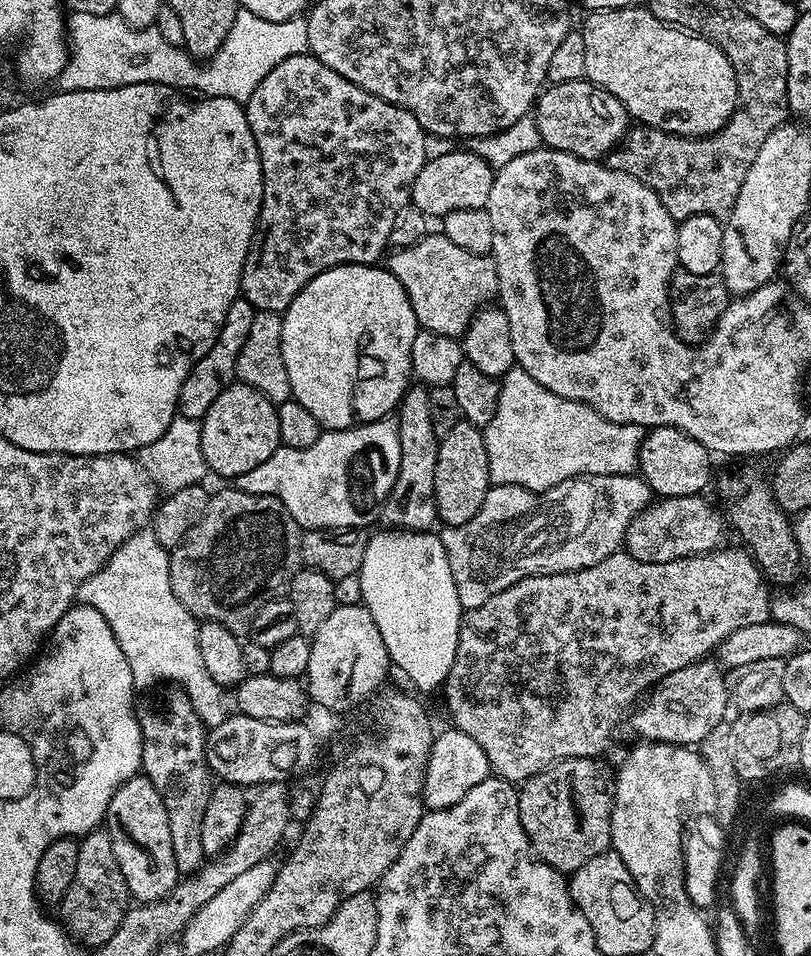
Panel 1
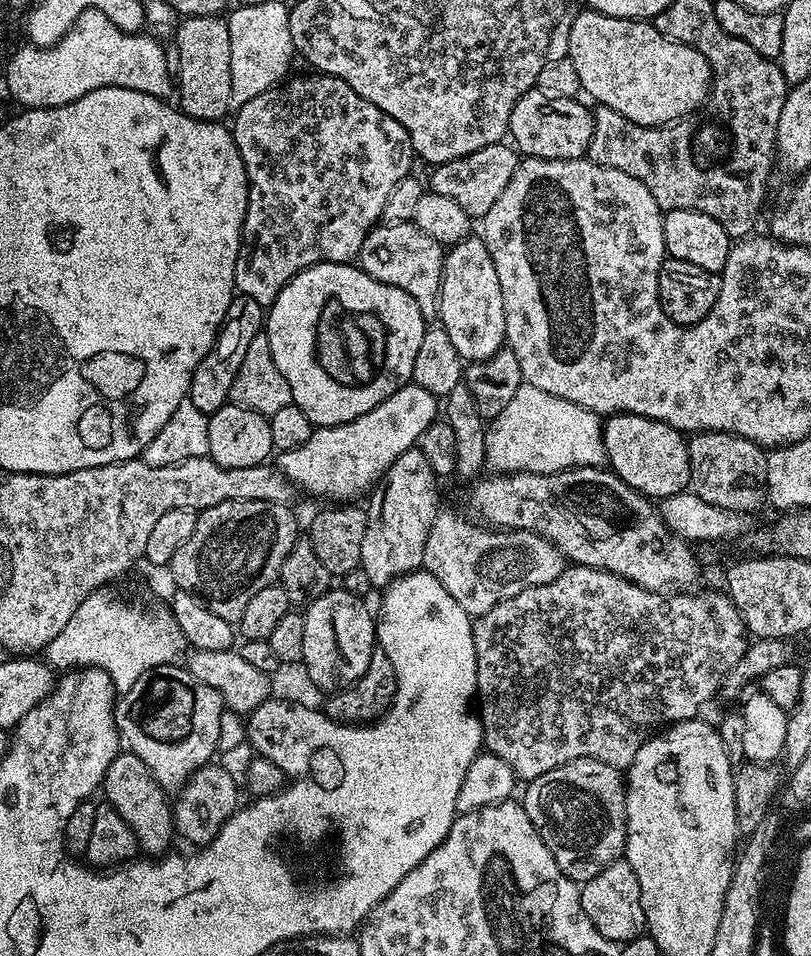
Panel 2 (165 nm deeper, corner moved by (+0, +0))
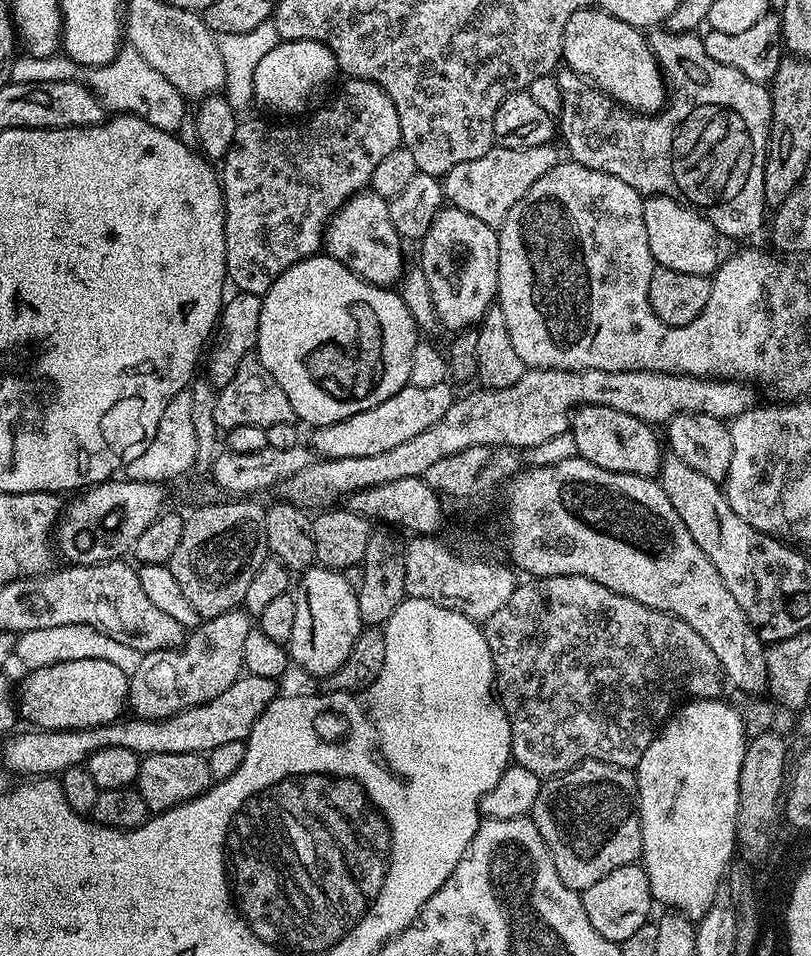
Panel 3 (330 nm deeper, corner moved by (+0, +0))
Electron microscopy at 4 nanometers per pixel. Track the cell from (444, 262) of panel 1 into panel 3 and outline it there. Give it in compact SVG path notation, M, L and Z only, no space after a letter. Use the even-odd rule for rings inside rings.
M371 190L350 197L332 215L328 227L324 230L323 247L327 255L347 264L355 276L361 276L369 284L392 286L403 277L406 265L404 265L404 252L400 249L400 244L402 245L402 237L397 234L390 222L388 201Z

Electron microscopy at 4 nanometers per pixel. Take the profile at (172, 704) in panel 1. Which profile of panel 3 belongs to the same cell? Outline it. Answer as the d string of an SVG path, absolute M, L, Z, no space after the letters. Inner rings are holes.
M233 610L197 624L187 633L184 643L178 648L163 648L157 652L143 653L138 670L130 673L127 707L131 711L133 708L136 711L133 713L141 720L164 720L167 716L176 716L187 708L210 702L210 698L218 698L222 690L229 688L242 675L242 646L246 643L246 634L253 630L253 617L243 610Z

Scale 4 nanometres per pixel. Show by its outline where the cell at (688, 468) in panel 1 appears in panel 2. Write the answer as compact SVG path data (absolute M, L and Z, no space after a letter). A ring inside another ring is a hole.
M620 413L603 421L604 455L611 471L643 496L659 502L685 491L690 484L690 454L685 433L645 416Z

